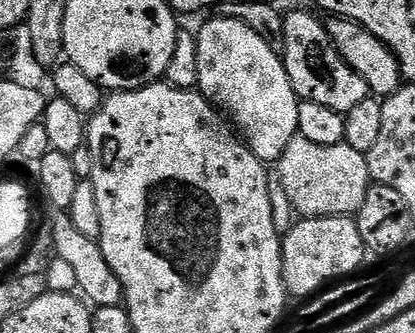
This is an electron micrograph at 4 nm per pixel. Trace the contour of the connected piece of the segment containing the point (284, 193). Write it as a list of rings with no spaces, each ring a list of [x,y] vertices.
[[[296,137],[289,141],[277,169],[270,170],[268,175],[274,228],[281,237],[295,222],[293,210],[296,216],[309,219],[330,215],[358,216],[361,205],[365,205],[367,191],[373,186],[366,155],[357,153],[346,141],[337,145],[313,145],[313,141]]]

